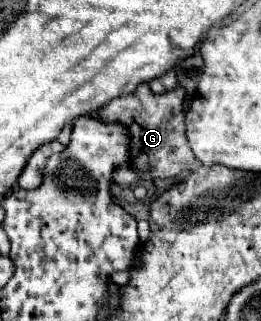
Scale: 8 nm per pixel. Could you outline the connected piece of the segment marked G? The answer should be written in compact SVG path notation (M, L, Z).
M144 83L136 89L132 95L118 97L104 105L98 113L98 121L102 123L120 123L128 129L130 137L130 167L142 175L150 173L158 179L176 177L184 171L190 171L196 165L196 159L192 157L192 149L184 137L184 97L186 91L178 85L176 89L156 95L150 91L150 87Z

